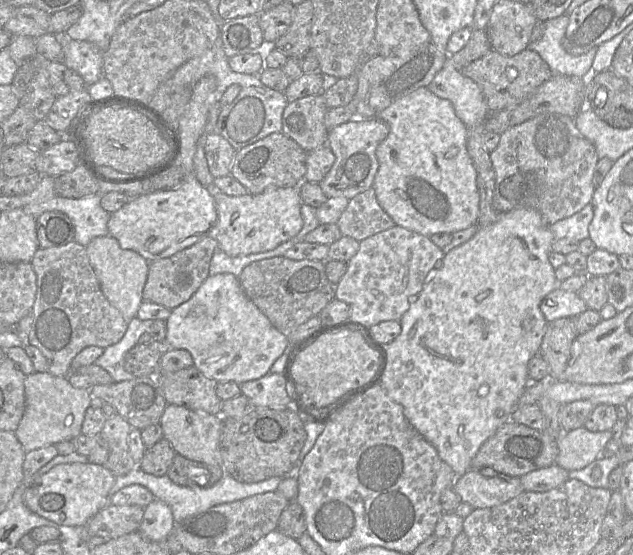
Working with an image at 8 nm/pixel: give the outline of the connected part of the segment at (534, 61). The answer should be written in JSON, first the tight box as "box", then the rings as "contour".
{"box":[460,49,554,113],"contour":[[[525,49],[514,56],[505,56],[491,50],[460,71],[481,88],[490,113],[520,104],[554,75],[542,57],[531,49]]]}

